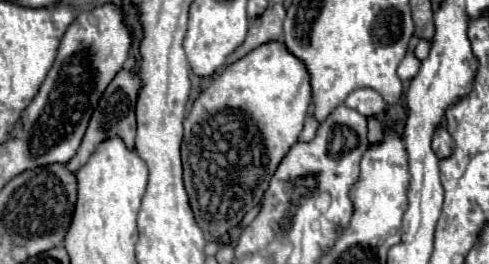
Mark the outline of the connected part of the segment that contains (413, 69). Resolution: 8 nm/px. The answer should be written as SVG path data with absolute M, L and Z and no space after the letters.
M408 52L397 69L401 81L411 80L418 73L421 62L414 52Z

